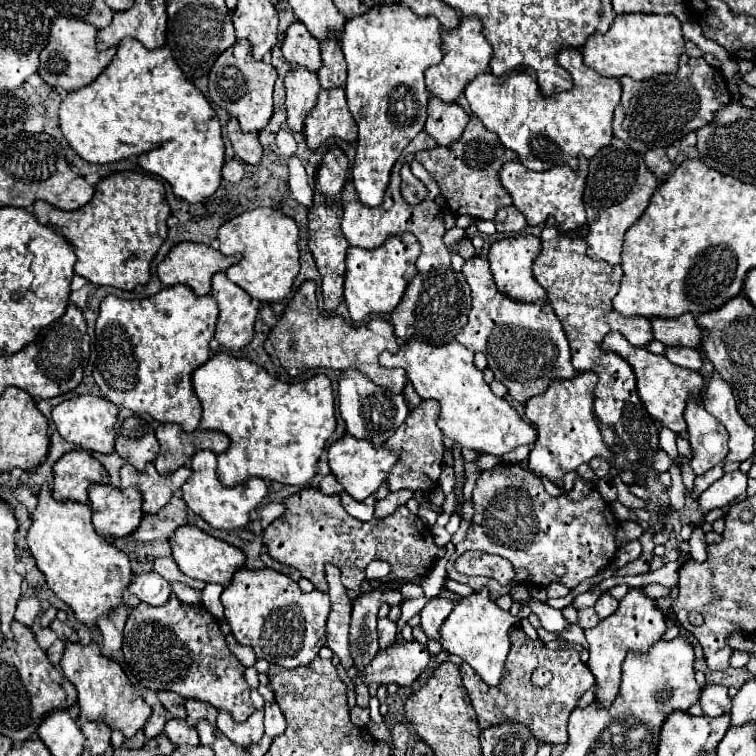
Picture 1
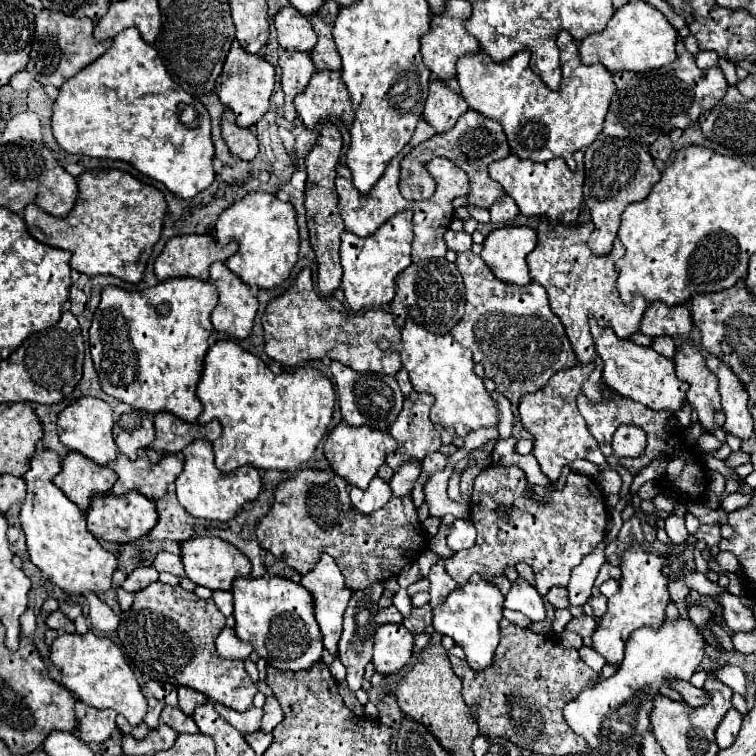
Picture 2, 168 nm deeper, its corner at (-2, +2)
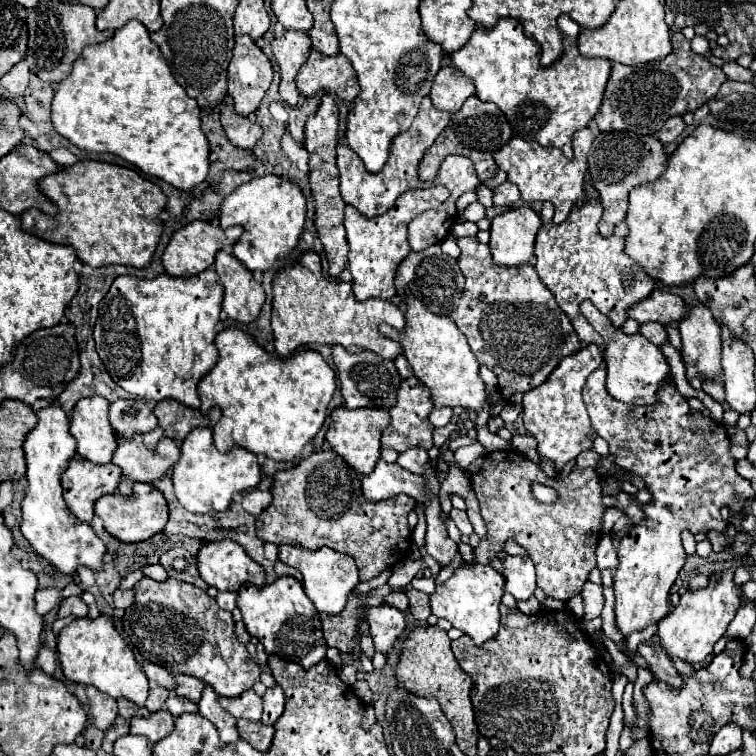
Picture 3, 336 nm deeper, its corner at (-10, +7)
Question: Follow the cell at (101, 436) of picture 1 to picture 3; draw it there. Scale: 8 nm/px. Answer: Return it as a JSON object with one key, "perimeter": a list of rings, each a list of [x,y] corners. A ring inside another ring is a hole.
{"perimeter":[[[87,396],[73,408],[69,432],[77,440],[77,452],[97,464],[109,464],[117,448],[117,434],[109,422],[109,402],[103,396]]]}

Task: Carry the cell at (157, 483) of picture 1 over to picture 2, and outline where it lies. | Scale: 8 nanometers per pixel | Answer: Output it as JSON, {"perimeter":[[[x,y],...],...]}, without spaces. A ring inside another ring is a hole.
{"perimeter":[[[139,451],[135,461],[119,453],[117,459],[107,467],[119,475],[117,483],[111,489],[113,495],[141,491],[145,497],[157,499],[171,489],[175,477],[183,471],[183,461],[177,455],[165,455],[159,463],[151,463],[145,451]]]}

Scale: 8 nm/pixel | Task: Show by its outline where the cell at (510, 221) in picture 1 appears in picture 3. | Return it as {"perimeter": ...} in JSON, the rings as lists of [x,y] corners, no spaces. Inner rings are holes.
{"perimeter":[[[503,182],[493,192],[493,202],[495,202],[495,206],[501,206],[501,208],[511,208],[519,198],[521,198],[519,188],[511,182]]]}

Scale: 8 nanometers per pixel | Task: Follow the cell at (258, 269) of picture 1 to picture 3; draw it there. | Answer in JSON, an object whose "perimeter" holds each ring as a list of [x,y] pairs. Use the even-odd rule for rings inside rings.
{"perimeter":[[[261,176],[261,178],[255,178],[247,184],[241,184],[233,194],[229,194],[223,204],[221,204],[221,214],[219,214],[219,220],[221,220],[221,228],[229,228],[229,226],[243,226],[243,234],[241,238],[235,242],[233,246],[233,254],[235,258],[245,266],[249,268],[251,272],[267,272],[271,270],[277,262],[285,260],[297,246],[303,230],[305,230],[305,196],[303,192],[299,190],[299,186],[287,178],[281,178],[281,176]]]}

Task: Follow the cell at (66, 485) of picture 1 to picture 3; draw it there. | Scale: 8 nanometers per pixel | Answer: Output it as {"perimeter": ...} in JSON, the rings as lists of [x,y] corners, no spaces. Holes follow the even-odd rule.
{"perimeter":[[[75,454],[69,468],[61,474],[61,484],[65,492],[65,502],[69,510],[91,522],[95,500],[105,494],[115,494],[121,482],[121,470],[115,464],[93,464],[83,456]]]}

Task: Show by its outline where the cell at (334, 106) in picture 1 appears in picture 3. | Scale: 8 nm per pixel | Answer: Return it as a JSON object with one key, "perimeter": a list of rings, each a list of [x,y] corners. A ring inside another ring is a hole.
{"perimeter":[[[311,50],[309,60],[297,76],[297,88],[305,98],[315,96],[317,92],[335,94],[349,106],[361,90],[357,76],[351,70],[351,62],[347,62],[343,54],[325,56],[315,50]]]}

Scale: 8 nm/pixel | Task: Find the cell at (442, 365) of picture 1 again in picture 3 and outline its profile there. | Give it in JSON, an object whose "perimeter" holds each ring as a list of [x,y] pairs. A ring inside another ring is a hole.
{"perimeter":[[[407,298],[405,320],[407,326],[401,332],[403,354],[407,356],[415,376],[431,390],[435,408],[471,408],[479,412],[487,406],[487,386],[479,376],[479,362],[457,324],[447,316],[429,312],[419,298]]]}

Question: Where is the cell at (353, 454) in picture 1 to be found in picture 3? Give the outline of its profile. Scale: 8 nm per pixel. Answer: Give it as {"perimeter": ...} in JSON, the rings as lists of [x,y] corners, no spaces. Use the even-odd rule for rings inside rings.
{"perimeter":[[[339,406],[331,412],[331,424],[327,430],[327,442],[331,448],[357,472],[371,474],[375,470],[377,460],[381,458],[381,436],[383,430],[389,426],[389,412],[387,410],[349,410]]]}

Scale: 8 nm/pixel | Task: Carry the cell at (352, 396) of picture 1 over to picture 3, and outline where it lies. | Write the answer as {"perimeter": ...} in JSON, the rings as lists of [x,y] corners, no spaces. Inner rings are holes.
{"perimeter":[[[343,346],[333,348],[333,362],[337,366],[337,376],[341,382],[341,394],[347,408],[383,408],[389,410],[397,404],[397,390],[401,386],[401,376],[391,360],[381,360],[373,352],[349,354]]]}

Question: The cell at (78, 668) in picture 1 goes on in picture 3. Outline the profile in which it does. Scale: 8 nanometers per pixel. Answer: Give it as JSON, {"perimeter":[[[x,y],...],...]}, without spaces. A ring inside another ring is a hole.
{"perimeter":[[[99,616],[95,620],[91,620],[91,618],[77,618],[77,620],[73,620],[69,626],[65,626],[61,630],[59,640],[57,640],[57,652],[59,652],[61,668],[63,668],[63,674],[65,674],[67,680],[79,682],[79,684],[85,684],[85,686],[95,686],[97,690],[109,694],[115,700],[117,698],[127,698],[127,700],[135,702],[137,706],[145,706],[147,692],[149,692],[147,676],[143,674],[141,666],[137,664],[133,650],[125,644],[121,634],[115,630],[115,626],[113,626],[109,616]]]}

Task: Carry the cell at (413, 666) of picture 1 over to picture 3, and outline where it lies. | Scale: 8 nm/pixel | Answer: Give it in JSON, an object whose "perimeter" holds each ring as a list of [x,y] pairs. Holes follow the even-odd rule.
{"perimeter":[[[383,604],[369,610],[369,628],[377,652],[389,654],[395,642],[401,638],[403,630],[407,628],[407,620],[403,612]]]}

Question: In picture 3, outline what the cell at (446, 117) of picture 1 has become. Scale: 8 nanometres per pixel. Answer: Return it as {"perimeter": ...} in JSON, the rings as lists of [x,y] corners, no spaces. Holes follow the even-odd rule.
{"perimeter":[[[443,66],[431,88],[431,102],[437,110],[457,112],[463,102],[475,94],[473,82],[453,66]]]}

